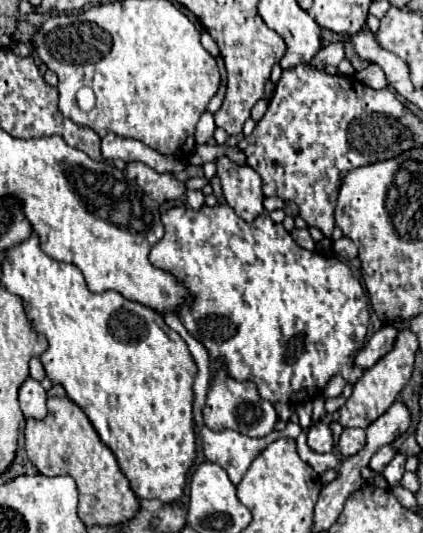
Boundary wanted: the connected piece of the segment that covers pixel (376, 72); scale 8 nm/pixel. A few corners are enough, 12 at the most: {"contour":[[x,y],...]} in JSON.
{"contour":[[369,64],[355,74],[365,86],[381,90],[387,86],[377,64]]}

